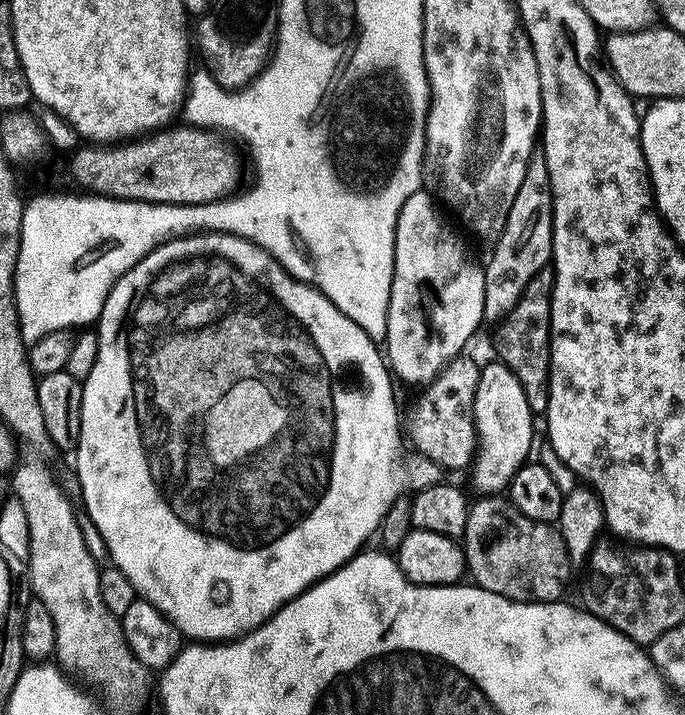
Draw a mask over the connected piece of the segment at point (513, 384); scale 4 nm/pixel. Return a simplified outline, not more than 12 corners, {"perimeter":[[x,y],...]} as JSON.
{"perimeter":[[503,362],[484,364],[470,465],[503,493],[532,448],[532,407]]}

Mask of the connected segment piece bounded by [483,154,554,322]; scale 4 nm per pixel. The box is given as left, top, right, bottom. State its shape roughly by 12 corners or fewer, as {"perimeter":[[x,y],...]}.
{"perimeter":[[533,154],[483,269],[499,321],[552,259],[548,160]]}

